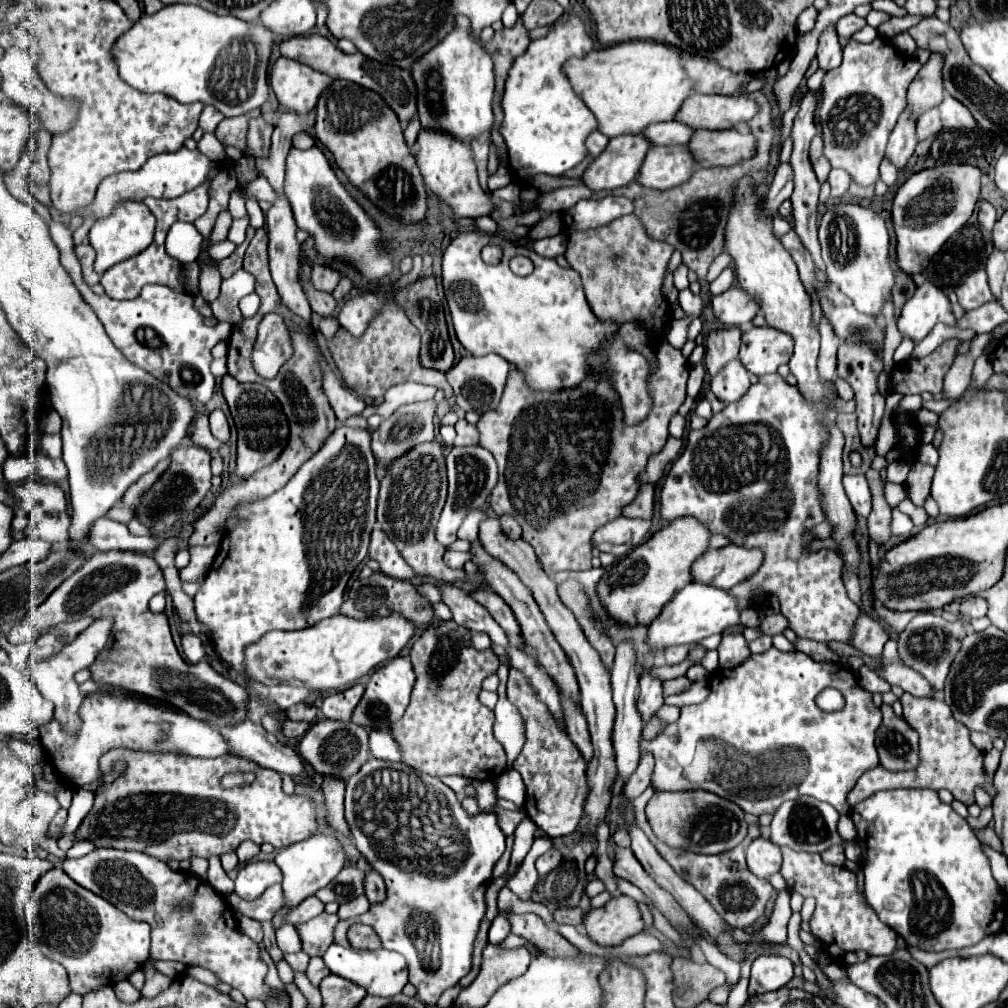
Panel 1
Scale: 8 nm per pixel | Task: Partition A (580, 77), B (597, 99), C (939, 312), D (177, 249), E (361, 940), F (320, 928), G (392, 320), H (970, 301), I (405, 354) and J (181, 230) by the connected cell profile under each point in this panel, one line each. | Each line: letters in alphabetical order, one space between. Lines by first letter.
A B
C
D J
E
F
G I
H

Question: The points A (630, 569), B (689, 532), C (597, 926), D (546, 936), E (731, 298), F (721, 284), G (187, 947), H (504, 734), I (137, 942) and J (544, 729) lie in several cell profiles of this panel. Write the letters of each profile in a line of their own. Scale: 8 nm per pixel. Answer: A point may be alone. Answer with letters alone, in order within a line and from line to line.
A B
C
D
E
F
G
H
I
J

